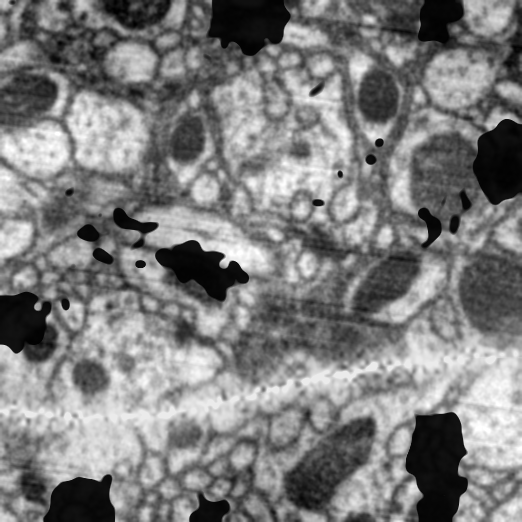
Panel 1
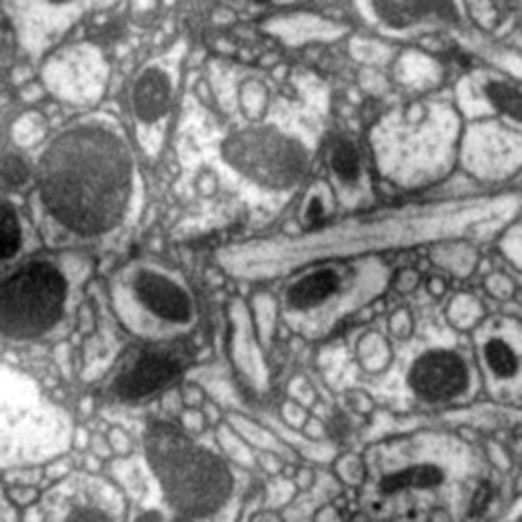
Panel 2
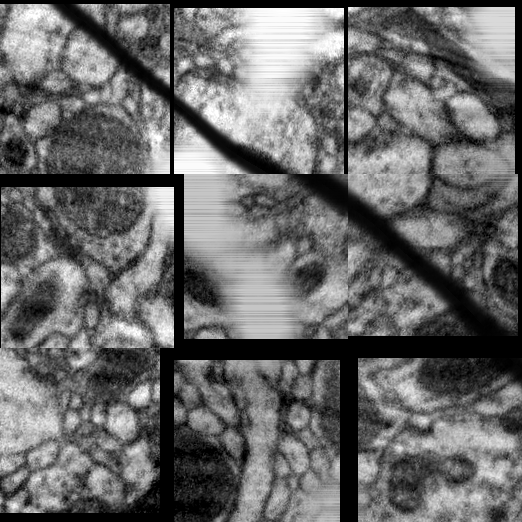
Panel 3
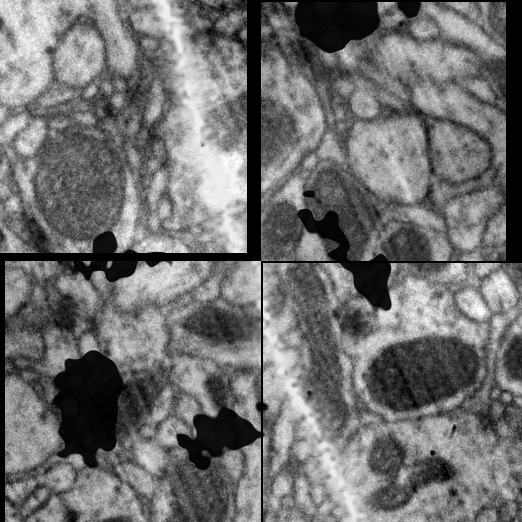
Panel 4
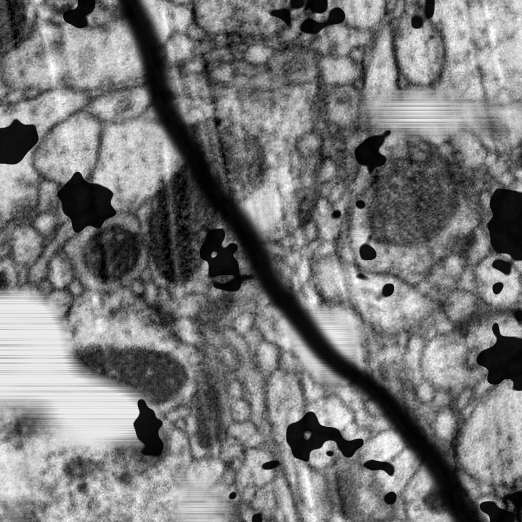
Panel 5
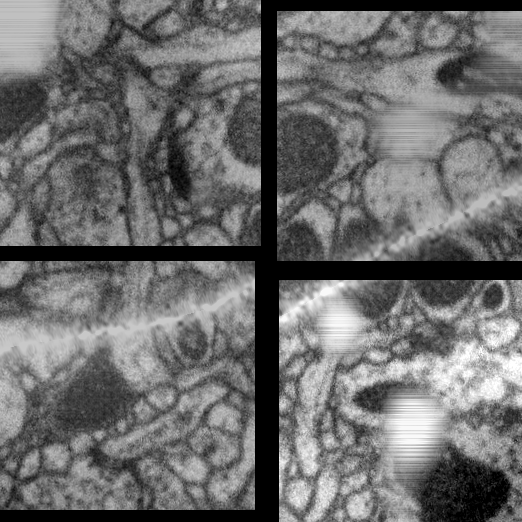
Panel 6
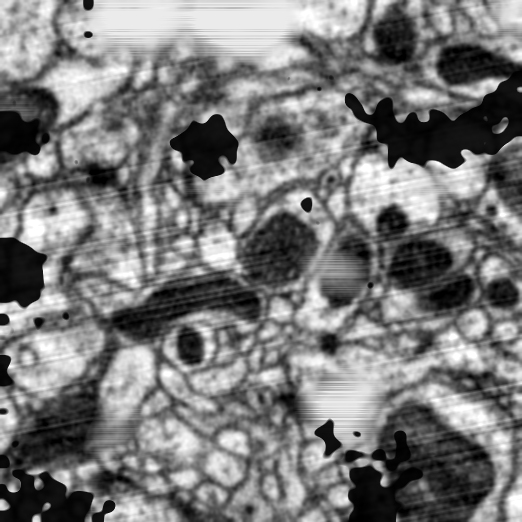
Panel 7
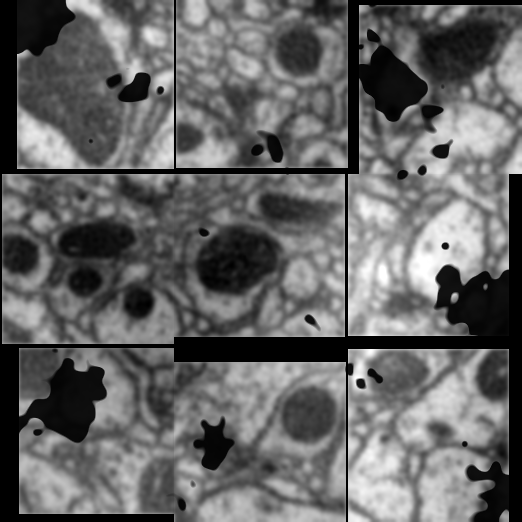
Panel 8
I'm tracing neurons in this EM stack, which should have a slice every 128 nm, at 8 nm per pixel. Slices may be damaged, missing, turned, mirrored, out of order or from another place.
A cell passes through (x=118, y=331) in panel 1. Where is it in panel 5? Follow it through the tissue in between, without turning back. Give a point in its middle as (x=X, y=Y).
(x=115, y=355)

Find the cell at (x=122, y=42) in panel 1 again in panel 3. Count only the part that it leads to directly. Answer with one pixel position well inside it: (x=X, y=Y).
(x=412, y=102)

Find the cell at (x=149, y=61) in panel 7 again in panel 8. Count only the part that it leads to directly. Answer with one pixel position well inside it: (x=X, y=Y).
(x=375, y=481)

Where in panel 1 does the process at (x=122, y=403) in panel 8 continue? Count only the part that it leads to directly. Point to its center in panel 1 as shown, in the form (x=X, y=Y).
(x=40, y=152)

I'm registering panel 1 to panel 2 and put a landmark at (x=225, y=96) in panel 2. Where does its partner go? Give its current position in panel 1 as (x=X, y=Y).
(x=305, y=95)

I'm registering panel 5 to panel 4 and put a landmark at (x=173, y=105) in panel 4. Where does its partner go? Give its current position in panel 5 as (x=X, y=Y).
(x=323, y=118)

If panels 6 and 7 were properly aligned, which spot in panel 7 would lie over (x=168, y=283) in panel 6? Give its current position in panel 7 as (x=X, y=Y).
(x=182, y=292)

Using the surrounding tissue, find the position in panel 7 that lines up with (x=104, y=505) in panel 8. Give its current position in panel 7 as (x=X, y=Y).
(x=472, y=37)

